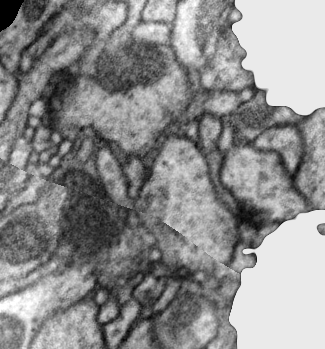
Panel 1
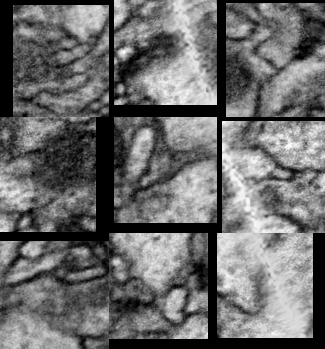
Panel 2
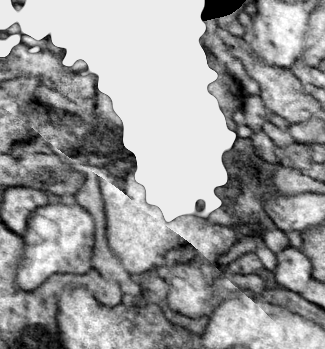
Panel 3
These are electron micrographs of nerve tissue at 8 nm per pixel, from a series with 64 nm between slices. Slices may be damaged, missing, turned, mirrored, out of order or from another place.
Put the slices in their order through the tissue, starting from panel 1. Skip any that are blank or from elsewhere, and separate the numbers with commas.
1, 2, 3

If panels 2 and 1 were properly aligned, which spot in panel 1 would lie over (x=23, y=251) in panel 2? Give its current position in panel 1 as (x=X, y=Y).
(x=103, y=319)

